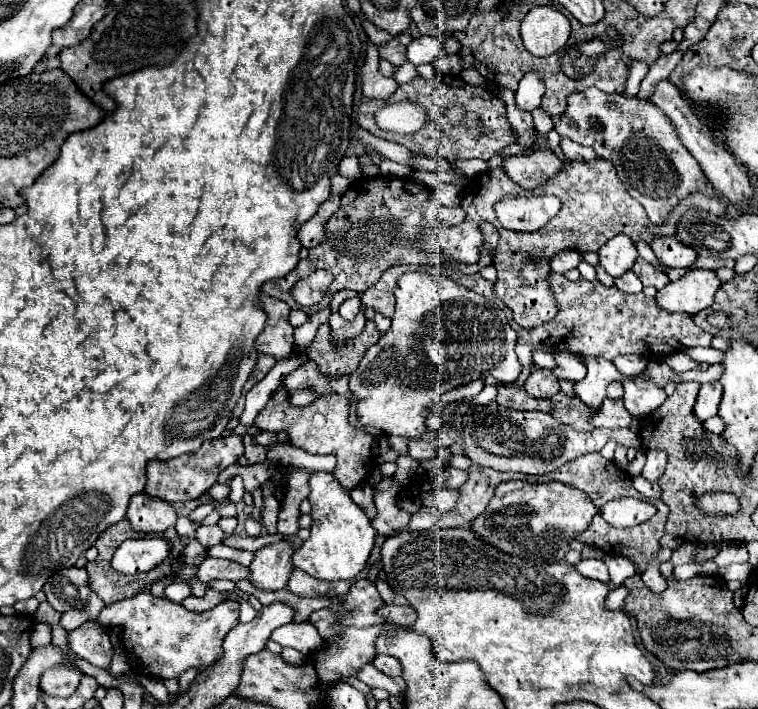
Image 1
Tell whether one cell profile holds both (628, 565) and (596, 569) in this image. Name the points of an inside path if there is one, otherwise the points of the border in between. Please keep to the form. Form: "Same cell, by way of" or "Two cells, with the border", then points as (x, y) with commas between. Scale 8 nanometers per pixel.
Two cells, with the border (603, 560), (603, 563), (606, 563), (607, 571), (609, 571), (610, 584)

